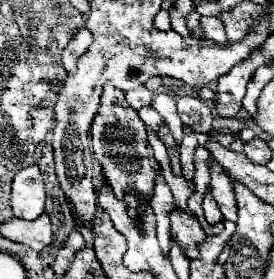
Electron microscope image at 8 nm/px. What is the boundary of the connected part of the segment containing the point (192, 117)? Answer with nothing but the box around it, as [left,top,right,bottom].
[177,97,213,133]

